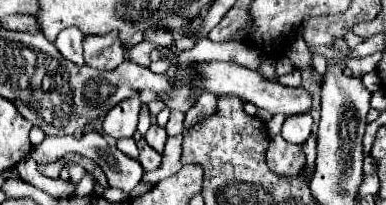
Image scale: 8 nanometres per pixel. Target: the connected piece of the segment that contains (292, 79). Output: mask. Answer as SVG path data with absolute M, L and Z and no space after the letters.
M294 69L292 73L286 73L286 75L278 77L278 83L288 85L288 87L300 87L300 83L302 83L302 73L300 73L298 69Z

